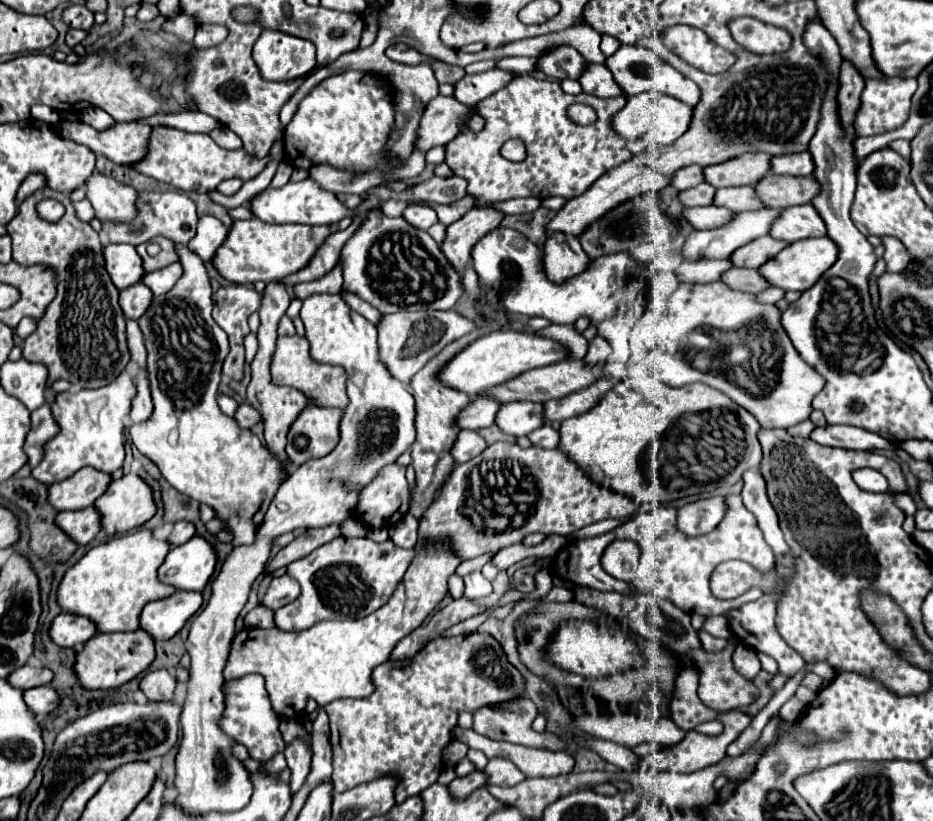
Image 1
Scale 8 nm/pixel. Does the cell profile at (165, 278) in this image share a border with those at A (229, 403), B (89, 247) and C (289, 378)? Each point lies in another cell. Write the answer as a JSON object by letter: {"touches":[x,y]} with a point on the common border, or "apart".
{"A":"apart","B":"apart","C":"apart"}

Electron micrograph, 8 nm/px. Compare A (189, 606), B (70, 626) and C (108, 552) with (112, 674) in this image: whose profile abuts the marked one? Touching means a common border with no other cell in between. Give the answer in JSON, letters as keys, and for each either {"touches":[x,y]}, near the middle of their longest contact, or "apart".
{"A":{"touches":[148,633]},"B":{"touches":[88,640]},"C":{"touches":[118,631]}}

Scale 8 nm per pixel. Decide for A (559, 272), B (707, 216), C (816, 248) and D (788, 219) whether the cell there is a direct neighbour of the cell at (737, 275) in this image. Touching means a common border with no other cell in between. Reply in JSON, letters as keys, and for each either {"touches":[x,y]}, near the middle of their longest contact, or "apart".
{"A":"apart","B":"apart","C":{"touches":[764,277]},"D":"apart"}

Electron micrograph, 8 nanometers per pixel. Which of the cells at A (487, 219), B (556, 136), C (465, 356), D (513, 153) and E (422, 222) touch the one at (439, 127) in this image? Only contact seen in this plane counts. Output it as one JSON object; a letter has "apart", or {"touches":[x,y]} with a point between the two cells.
{"A":"apart","B":{"touches":[469,127]},"C":"apart","D":"apart","E":"apart"}

